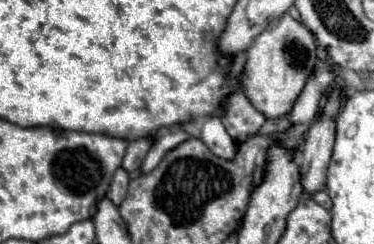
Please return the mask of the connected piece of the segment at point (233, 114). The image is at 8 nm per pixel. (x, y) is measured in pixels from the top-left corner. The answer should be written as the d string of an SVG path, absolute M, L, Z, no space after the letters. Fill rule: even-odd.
M237 90L227 100L227 114L221 118L225 130L237 144L247 142L251 136L255 136L259 128L265 124L265 120L267 118L259 110L255 110L253 104L245 98L243 90Z

